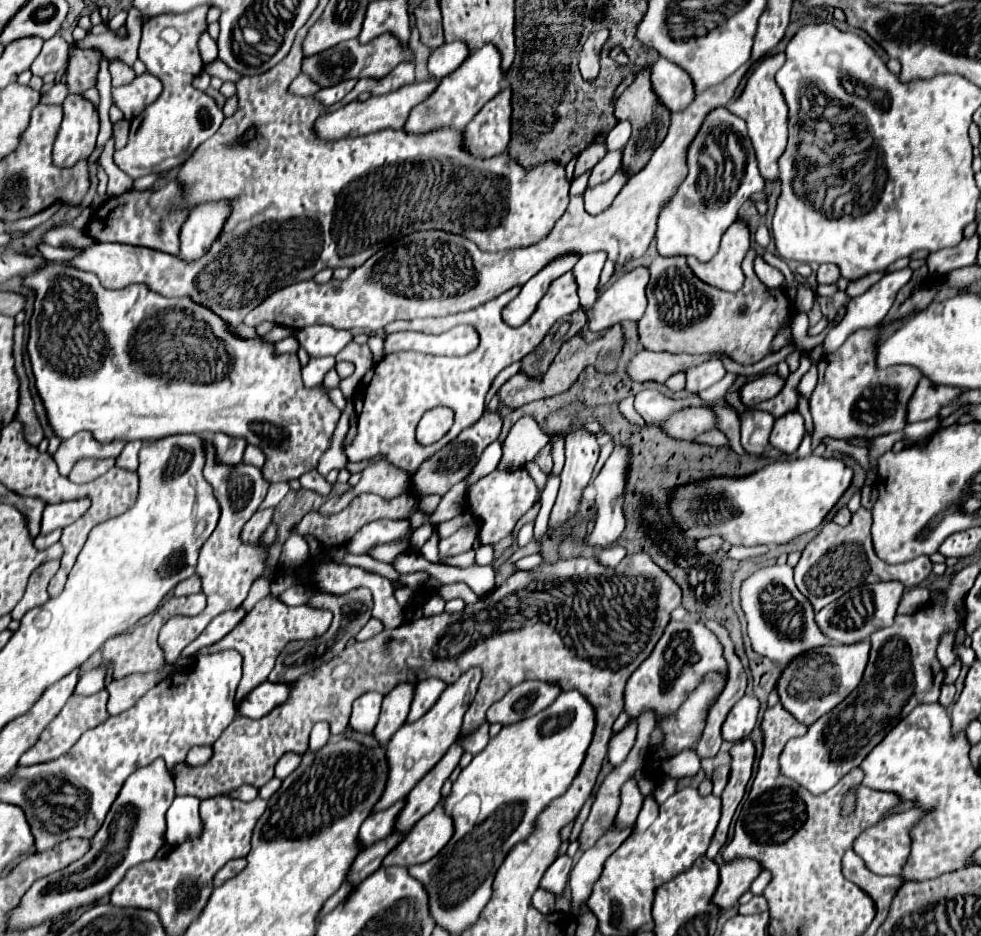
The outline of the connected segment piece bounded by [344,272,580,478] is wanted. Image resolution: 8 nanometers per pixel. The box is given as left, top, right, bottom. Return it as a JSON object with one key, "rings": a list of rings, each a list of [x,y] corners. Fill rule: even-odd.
{"rings":[[[570,272],[560,276],[552,282],[546,296],[540,300],[536,312],[518,328],[510,328],[502,320],[502,310],[508,300],[518,294],[518,288],[504,292],[502,296],[470,310],[460,312],[454,316],[440,316],[440,318],[424,318],[424,320],[396,320],[386,326],[386,330],[450,330],[458,324],[470,324],[478,330],[480,344],[476,350],[462,358],[446,358],[446,356],[426,356],[420,352],[396,352],[384,356],[374,368],[366,372],[358,390],[354,394],[354,408],[358,418],[358,432],[354,440],[346,446],[344,454],[348,462],[370,460],[378,454],[386,458],[392,466],[404,470],[410,478],[418,472],[420,464],[436,454],[442,446],[452,442],[462,430],[470,428],[474,422],[480,420],[484,412],[484,396],[492,384],[492,380],[502,372],[502,368],[510,366],[512,362],[520,362],[524,356],[534,352],[548,330],[562,320],[566,314],[572,314],[580,308],[576,284]],[[434,406],[448,406],[454,410],[456,420],[452,430],[432,446],[420,446],[414,438],[416,424],[420,422],[422,414]]]}

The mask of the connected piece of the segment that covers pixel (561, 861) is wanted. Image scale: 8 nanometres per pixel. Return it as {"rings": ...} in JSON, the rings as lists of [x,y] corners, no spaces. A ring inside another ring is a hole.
{"rings":[[[560,856],[550,864],[540,882],[540,888],[556,896],[556,910],[560,912],[570,912],[570,900],[564,898],[564,886],[568,882],[570,870],[572,870],[572,860],[568,856]]]}

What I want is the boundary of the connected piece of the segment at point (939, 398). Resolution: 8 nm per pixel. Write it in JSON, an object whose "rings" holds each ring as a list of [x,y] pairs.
{"rings":[[[922,378],[908,402],[906,410],[906,424],[928,420],[938,416],[940,408],[946,406],[948,402],[956,400],[962,394],[958,388],[948,388],[948,386],[932,386],[926,378]]]}

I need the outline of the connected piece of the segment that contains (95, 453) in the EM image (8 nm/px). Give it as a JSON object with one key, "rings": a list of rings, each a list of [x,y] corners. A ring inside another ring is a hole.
{"rings":[[[82,431],[82,434],[76,434],[70,440],[60,444],[58,452],[54,454],[54,460],[56,460],[58,468],[60,468],[60,474],[68,476],[76,460],[80,460],[80,458],[106,458],[108,456],[106,448],[108,450],[112,448],[114,454],[118,454],[118,448],[122,448],[122,446],[124,446],[124,442],[118,442],[118,440],[110,442],[106,446],[98,444],[96,440],[92,442],[90,440],[90,432]]]}

